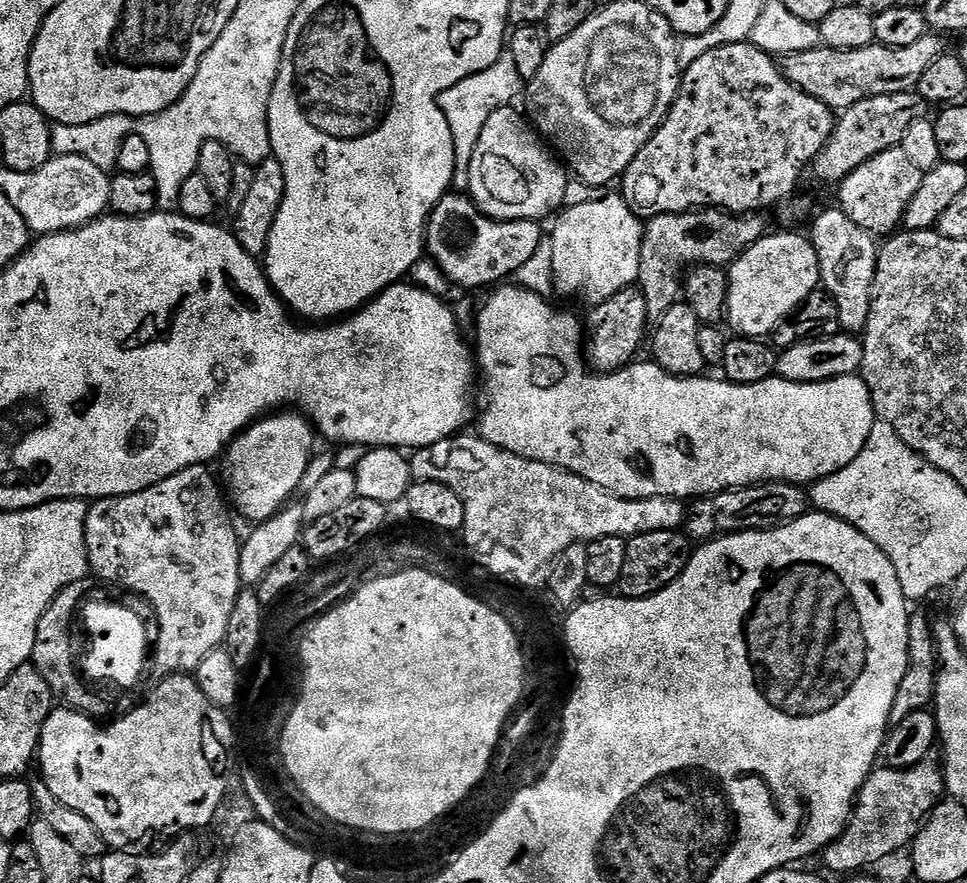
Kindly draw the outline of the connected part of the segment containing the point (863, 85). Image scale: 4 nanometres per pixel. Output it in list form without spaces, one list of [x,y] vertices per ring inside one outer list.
[[[929,34],[918,38],[918,42],[913,42],[910,46],[898,46],[888,48],[885,44],[873,42],[868,48],[858,50],[838,50],[837,48],[818,47],[814,50],[802,50],[796,54],[783,57],[782,67],[784,77],[794,86],[798,86],[806,94],[818,98],[828,108],[833,110],[843,110],[854,106],[854,102],[862,102],[866,98],[874,98],[878,94],[898,94],[899,92],[913,91],[922,78],[922,74],[933,62],[938,62],[940,56],[945,55],[945,37],[940,34]]]

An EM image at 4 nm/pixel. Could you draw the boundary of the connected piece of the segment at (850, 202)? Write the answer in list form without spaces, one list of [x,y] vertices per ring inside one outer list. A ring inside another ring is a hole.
[[[903,146],[891,148],[858,166],[854,174],[840,181],[838,191],[840,200],[838,207],[848,214],[862,230],[872,233],[873,237],[884,238],[895,233],[904,223],[904,215],[918,188],[922,186],[924,173],[914,166],[910,155],[906,154]]]

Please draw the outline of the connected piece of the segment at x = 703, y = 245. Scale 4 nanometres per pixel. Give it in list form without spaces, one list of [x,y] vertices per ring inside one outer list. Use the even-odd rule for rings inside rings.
[[[710,207],[651,217],[644,224],[638,281],[648,300],[649,317],[659,318],[678,303],[686,270],[706,264],[716,268],[731,266],[747,248],[758,243],[766,234],[764,218],[755,212],[737,214]]]

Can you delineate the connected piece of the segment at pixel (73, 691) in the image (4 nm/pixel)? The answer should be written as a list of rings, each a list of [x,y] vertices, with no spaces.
[[[87,579],[74,582],[66,586],[56,595],[54,603],[48,607],[48,612],[42,614],[42,622],[38,622],[38,630],[34,634],[34,650],[32,651],[31,663],[46,678],[53,697],[63,702],[67,707],[76,709],[77,712],[86,712],[96,718],[104,718],[108,712],[108,704],[100,696],[92,696],[92,692],[80,681],[81,669],[75,668],[76,656],[72,653],[72,619],[77,619],[82,605],[85,603],[84,595],[88,592]]]

